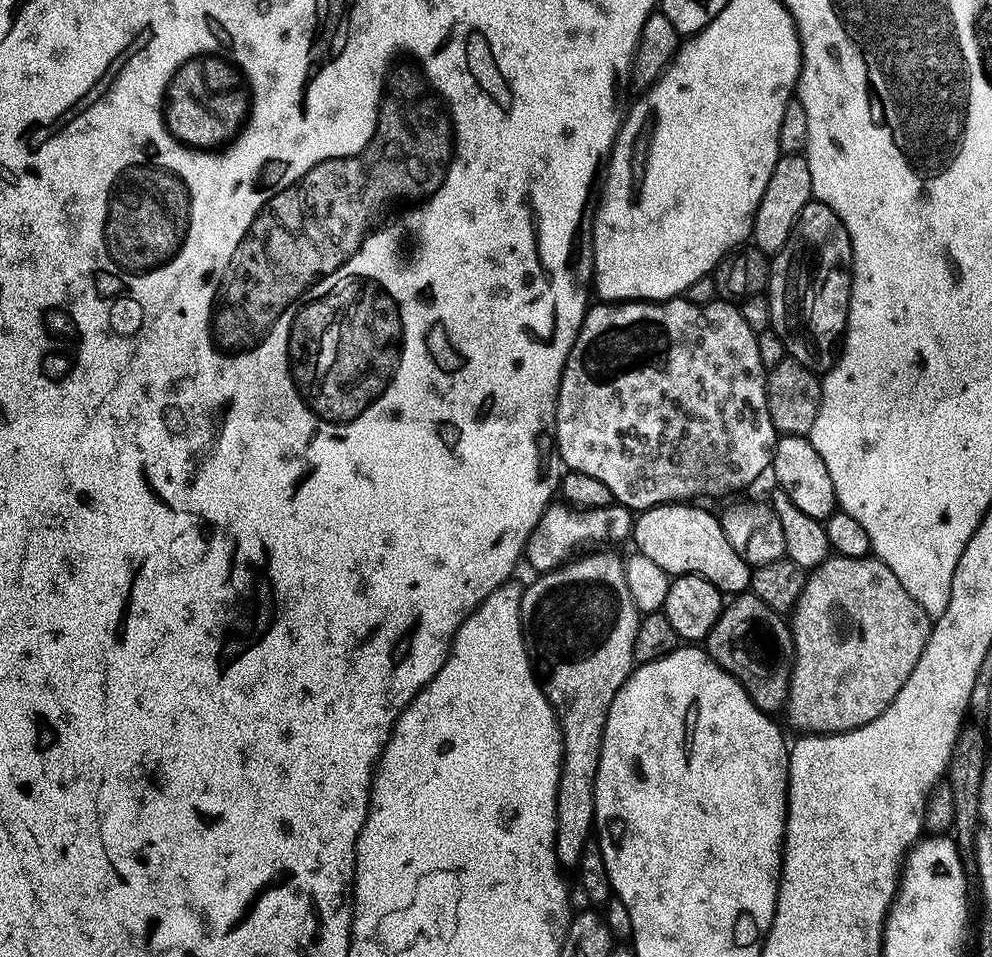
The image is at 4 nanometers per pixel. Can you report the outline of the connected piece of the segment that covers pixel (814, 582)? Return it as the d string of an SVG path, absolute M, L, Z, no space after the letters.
M829 554L819 566L811 569L805 575L802 594L796 599L796 604L790 613L792 685L788 691L786 713L788 712L789 722L797 728L797 733L829 736L832 732L849 732L874 722L874 718L878 718L878 714L882 714L886 710L886 706L890 706L890 702L894 702L894 698L898 698L898 690L902 690L902 686L906 686L906 678L910 678L910 674L914 674L914 666L918 666L918 658L922 658L922 650L926 650L926 642L932 633L933 623L933 617L928 616L926 610L922 610L922 606L918 602L914 602L914 598L910 598L906 586L902 586L902 582L898 582L894 570L890 570L890 566L886 566L886 562L877 560L871 554L862 558Z

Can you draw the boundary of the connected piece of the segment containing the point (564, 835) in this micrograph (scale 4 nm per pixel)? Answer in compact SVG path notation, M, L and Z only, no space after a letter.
M592 550L577 555L554 570L539 573L536 581L524 588L520 599L520 625L528 658L534 662L534 671L550 706L556 712L564 739L564 757L556 795L556 857L564 866L579 865L594 832L594 786L598 778L598 762L602 758L606 718L610 714L614 694L622 690L626 678L632 673L634 634L638 634L638 622L642 615L636 609L634 598L630 598L630 586L626 586L624 560L612 552L615 551Z

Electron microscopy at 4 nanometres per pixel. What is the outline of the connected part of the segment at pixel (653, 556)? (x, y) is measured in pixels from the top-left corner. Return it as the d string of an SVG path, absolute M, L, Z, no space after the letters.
M673 502L659 504L639 513L632 521L631 543L636 544L635 551L641 556L650 558L650 562L655 562L670 578L694 574L714 582L714 586L721 594L747 593L752 586L752 565L745 562L742 554L734 550L734 546L730 546L726 530L722 530L720 525L720 516L717 513L707 512L704 508L695 508L696 506L692 502Z

